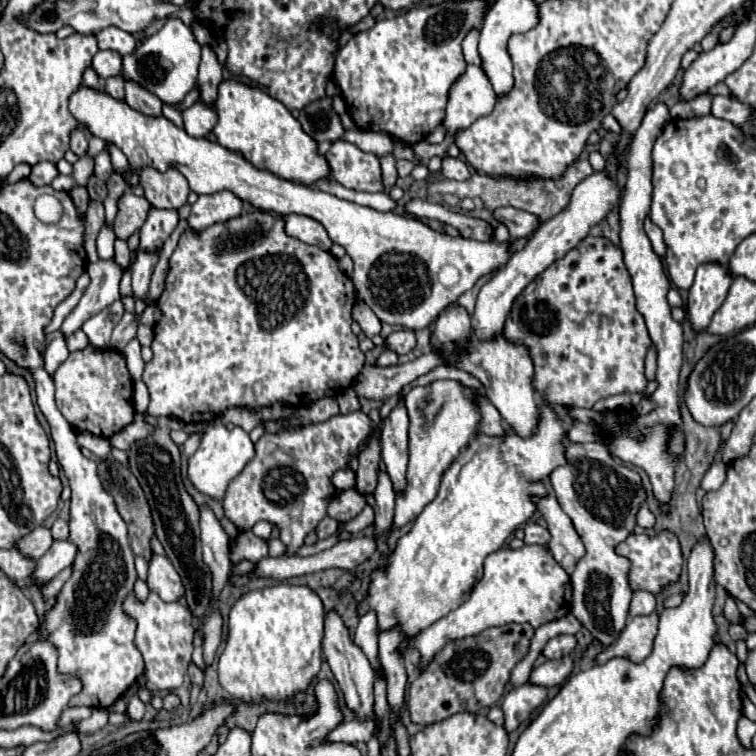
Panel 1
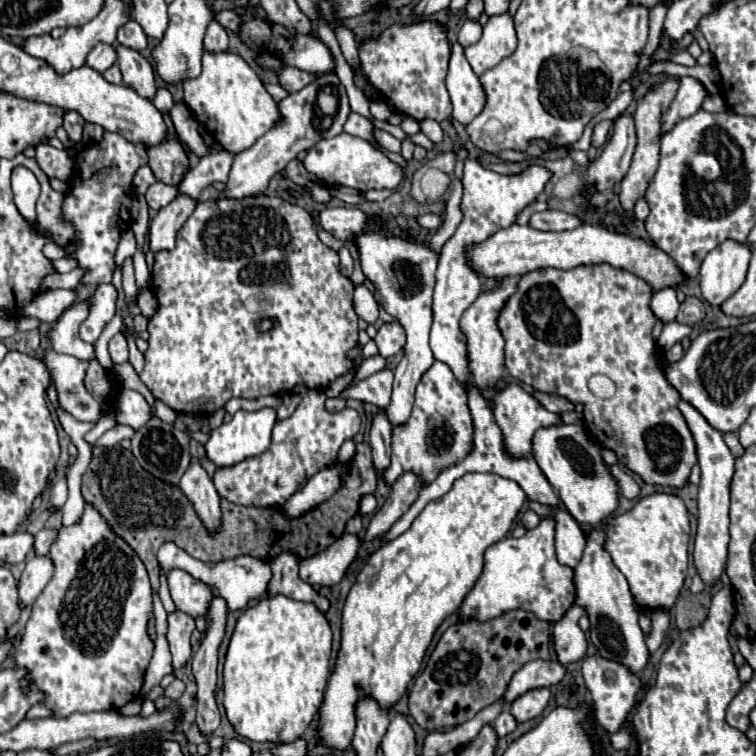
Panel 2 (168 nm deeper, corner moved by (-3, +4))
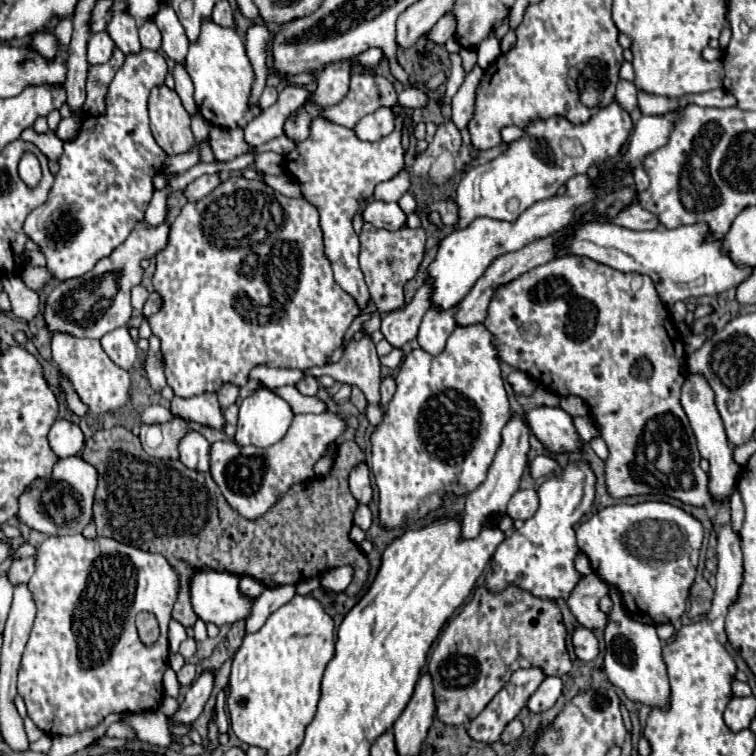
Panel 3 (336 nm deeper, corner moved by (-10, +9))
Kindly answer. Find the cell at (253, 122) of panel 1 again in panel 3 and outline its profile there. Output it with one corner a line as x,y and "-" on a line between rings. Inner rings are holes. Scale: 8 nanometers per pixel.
204,19
200,37
196,43
190,43
186,57
186,71
194,83
194,101
198,111
210,125
216,127
246,127
246,123
260,115
258,105
248,107
246,97
250,95
254,83
254,71
246,55
242,37
232,27
220,27
212,19

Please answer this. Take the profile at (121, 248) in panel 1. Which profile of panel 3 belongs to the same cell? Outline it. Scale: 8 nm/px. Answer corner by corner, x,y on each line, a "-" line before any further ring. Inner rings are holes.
142,285
132,289
132,307
134,307
134,309
138,309
138,311
140,311
140,309
144,307
146,299
148,299
148,291
146,291

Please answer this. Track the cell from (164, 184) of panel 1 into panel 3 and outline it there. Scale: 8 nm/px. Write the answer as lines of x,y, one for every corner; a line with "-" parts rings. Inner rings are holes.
158,85
150,91
148,99
150,127
156,143
166,155
178,155
192,147
190,115
182,107
178,93
166,85

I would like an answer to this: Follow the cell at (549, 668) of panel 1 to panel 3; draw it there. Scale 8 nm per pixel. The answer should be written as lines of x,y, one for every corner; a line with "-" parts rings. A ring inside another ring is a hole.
538,667
518,669
512,673
510,681
496,693
492,703
468,725
468,735
480,743
496,743
504,727
518,717
522,707
526,707
530,695
538,689
546,675

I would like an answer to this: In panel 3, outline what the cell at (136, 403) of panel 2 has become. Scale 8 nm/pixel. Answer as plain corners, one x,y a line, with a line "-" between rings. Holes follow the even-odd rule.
216,393
196,395
190,399
174,397
172,413
176,413
178,417
182,417
186,421
196,421
200,425
208,425
214,429
224,429
224,425
226,425
226,417
222,415

